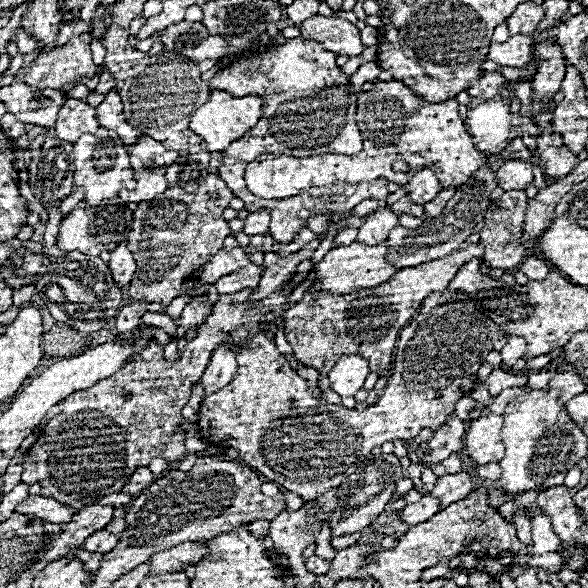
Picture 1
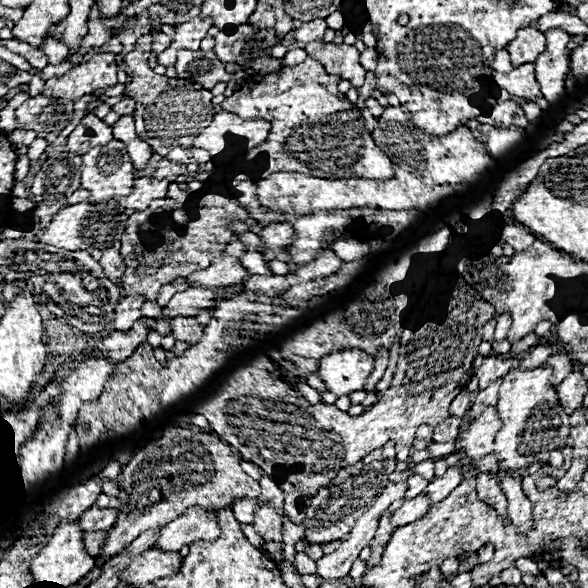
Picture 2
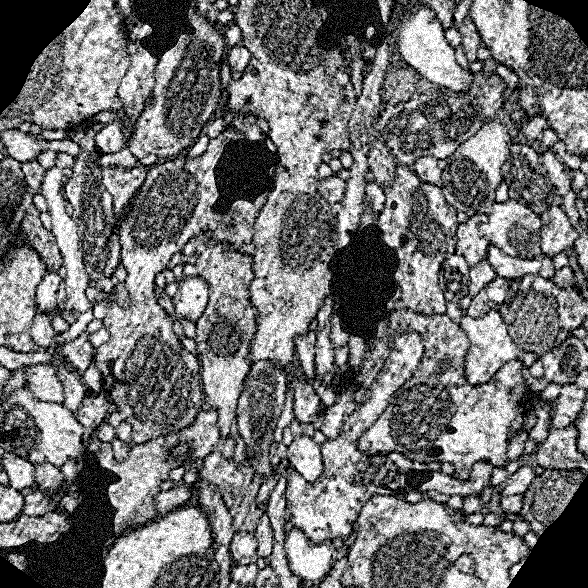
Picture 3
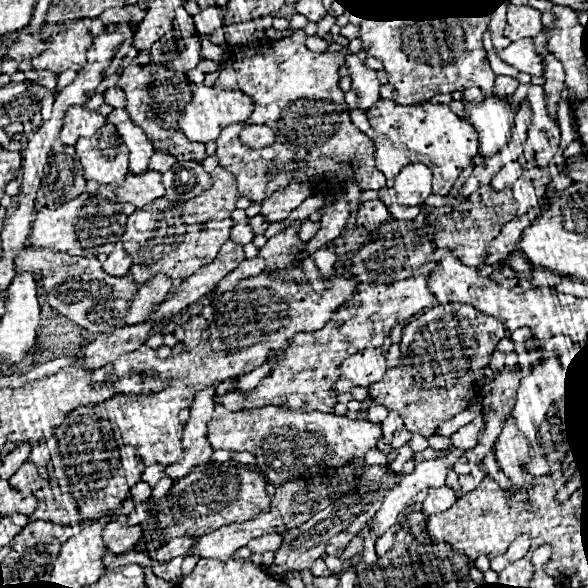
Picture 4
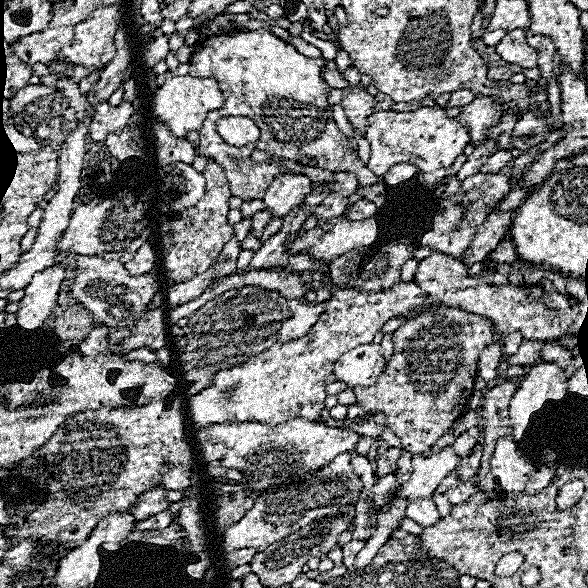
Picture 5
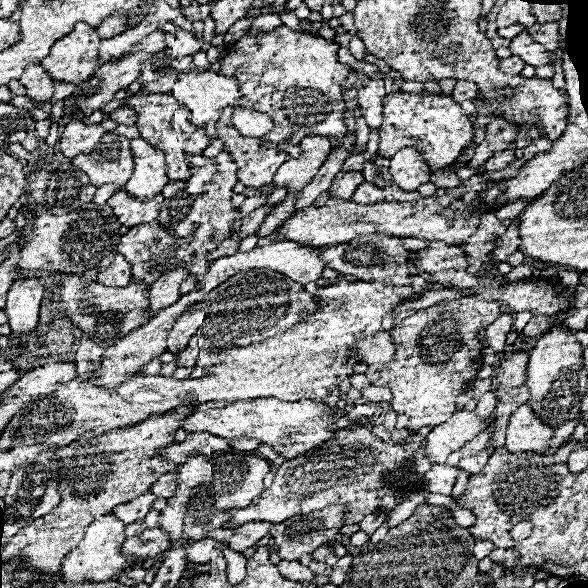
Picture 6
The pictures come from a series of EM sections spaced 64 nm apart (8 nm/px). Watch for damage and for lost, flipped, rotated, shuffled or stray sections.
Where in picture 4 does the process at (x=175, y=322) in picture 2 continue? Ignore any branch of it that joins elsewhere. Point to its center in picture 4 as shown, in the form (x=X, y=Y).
(x=194, y=330)

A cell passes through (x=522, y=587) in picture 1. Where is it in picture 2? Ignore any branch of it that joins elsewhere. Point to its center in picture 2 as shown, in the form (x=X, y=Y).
(x=512, y=576)

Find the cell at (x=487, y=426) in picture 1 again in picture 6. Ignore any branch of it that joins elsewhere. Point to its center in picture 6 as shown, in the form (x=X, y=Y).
(x=526, y=434)

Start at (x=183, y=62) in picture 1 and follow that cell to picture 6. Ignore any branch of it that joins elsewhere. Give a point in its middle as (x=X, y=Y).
(x=154, y=111)

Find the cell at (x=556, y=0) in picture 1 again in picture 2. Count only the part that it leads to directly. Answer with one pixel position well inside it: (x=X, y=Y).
(x=550, y=70)

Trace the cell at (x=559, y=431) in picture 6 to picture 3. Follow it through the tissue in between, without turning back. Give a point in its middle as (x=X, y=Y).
(x=15, y=381)

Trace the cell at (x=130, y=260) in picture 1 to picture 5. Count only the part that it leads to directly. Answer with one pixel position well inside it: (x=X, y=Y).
(x=143, y=263)

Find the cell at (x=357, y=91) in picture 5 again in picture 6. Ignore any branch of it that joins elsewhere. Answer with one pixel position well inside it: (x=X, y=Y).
(x=371, y=98)

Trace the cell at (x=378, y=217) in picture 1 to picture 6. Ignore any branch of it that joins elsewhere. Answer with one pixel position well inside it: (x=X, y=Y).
(x=368, y=193)

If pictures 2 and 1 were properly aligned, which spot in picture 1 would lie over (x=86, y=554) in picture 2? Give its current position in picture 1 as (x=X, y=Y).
(x=92, y=570)

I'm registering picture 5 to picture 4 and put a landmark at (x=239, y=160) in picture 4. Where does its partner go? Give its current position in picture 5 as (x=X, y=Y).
(x=226, y=156)

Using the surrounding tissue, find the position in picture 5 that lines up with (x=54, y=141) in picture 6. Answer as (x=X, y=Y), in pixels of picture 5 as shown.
(x=84, y=126)

